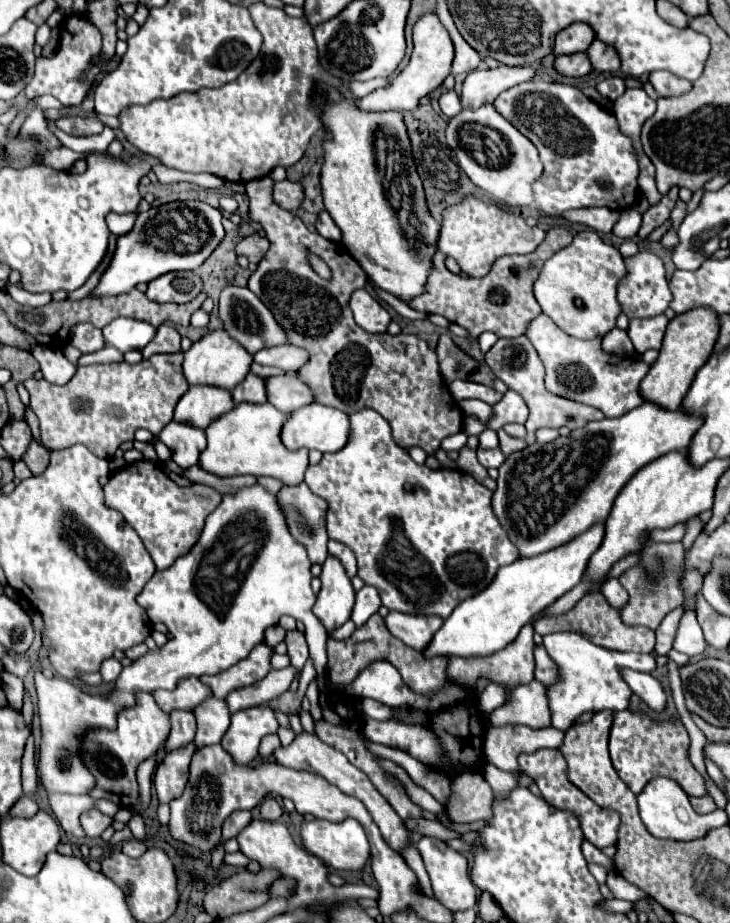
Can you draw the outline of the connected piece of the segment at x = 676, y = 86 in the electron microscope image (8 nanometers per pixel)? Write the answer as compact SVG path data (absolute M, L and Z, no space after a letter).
M656 70L650 74L650 84L658 92L658 96L680 96L690 90L690 80L672 76L672 72L666 70Z

